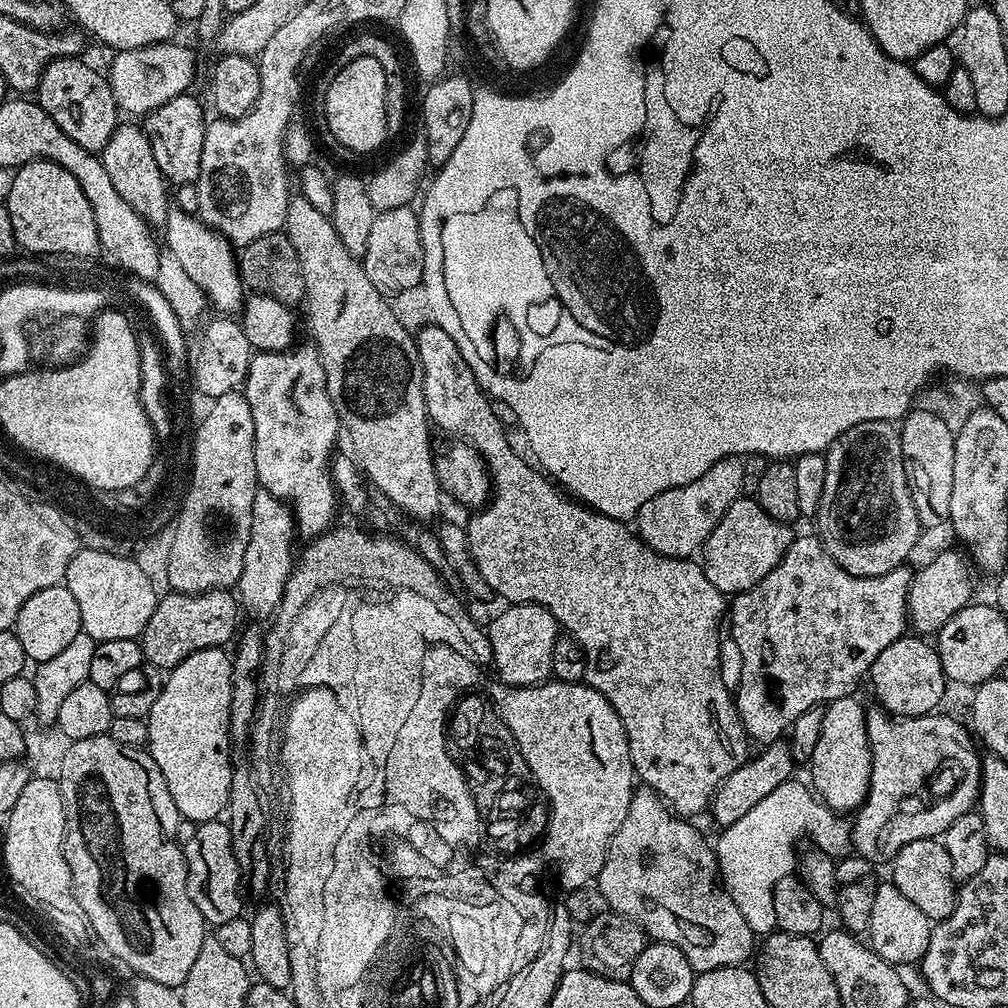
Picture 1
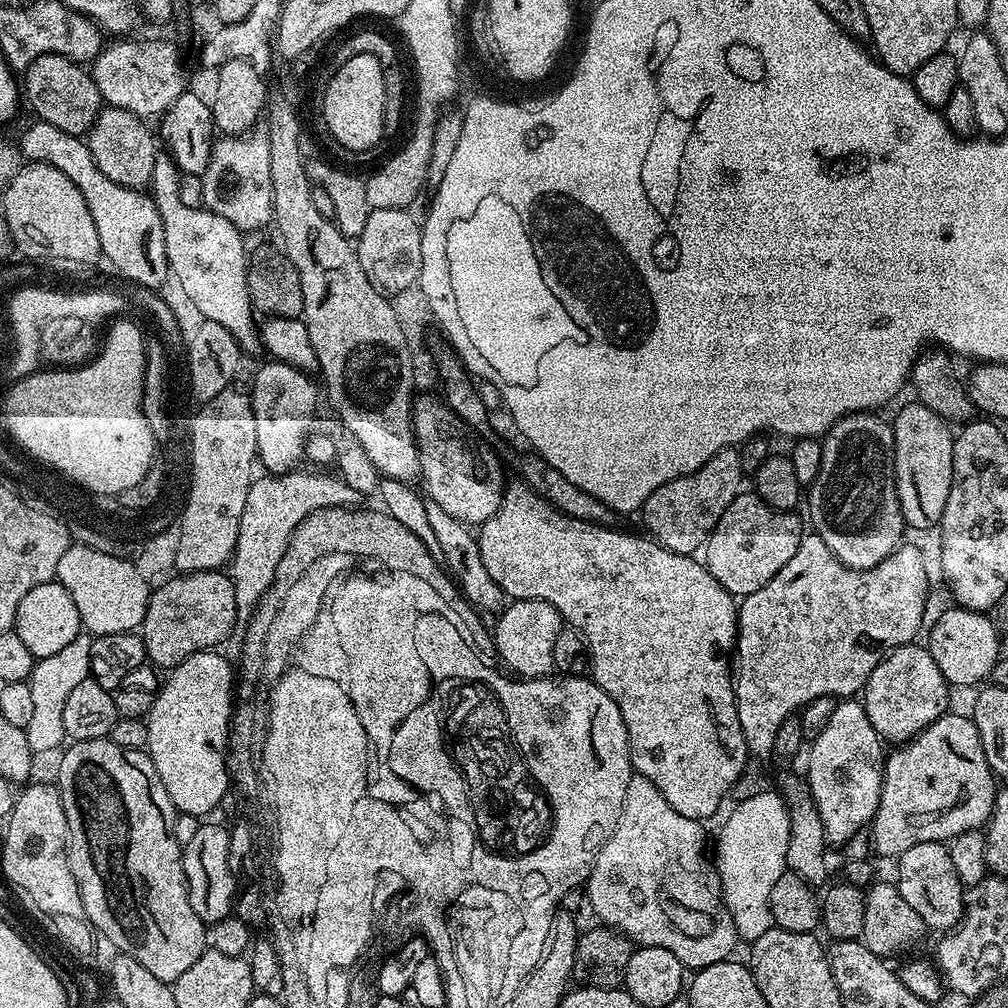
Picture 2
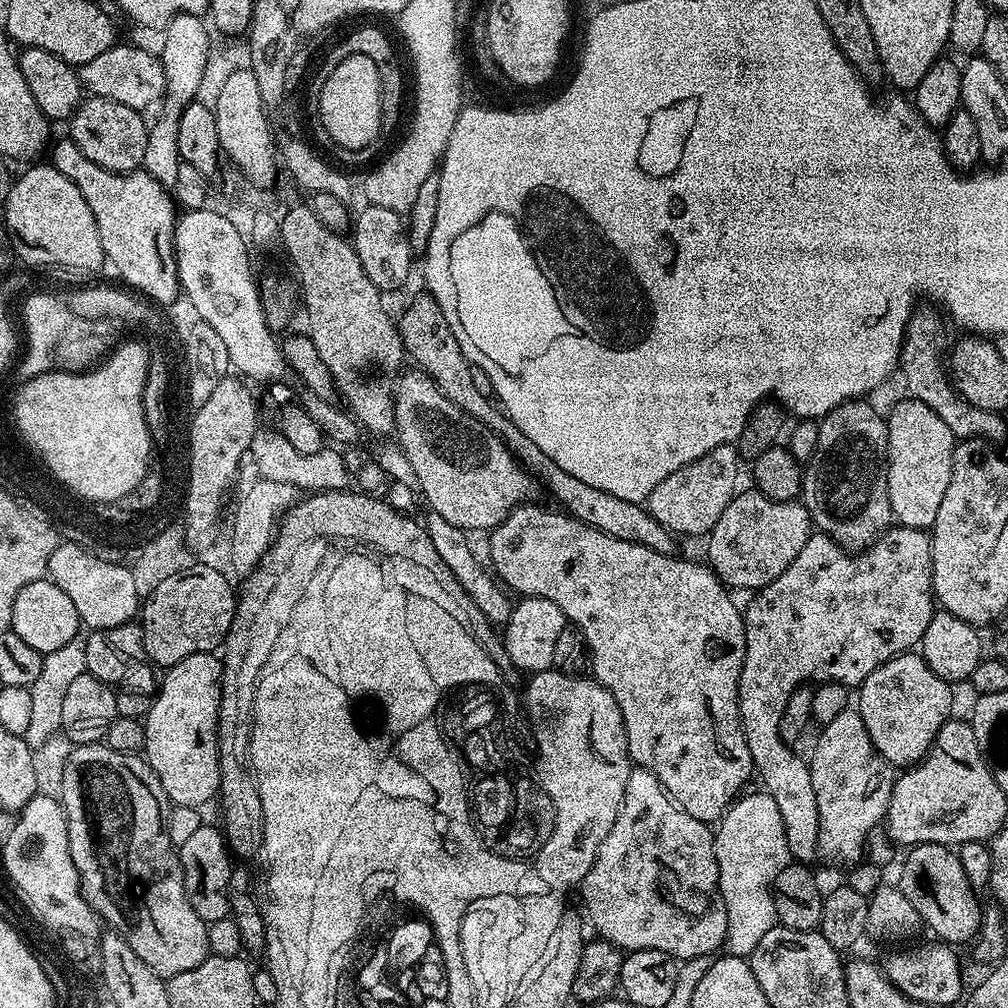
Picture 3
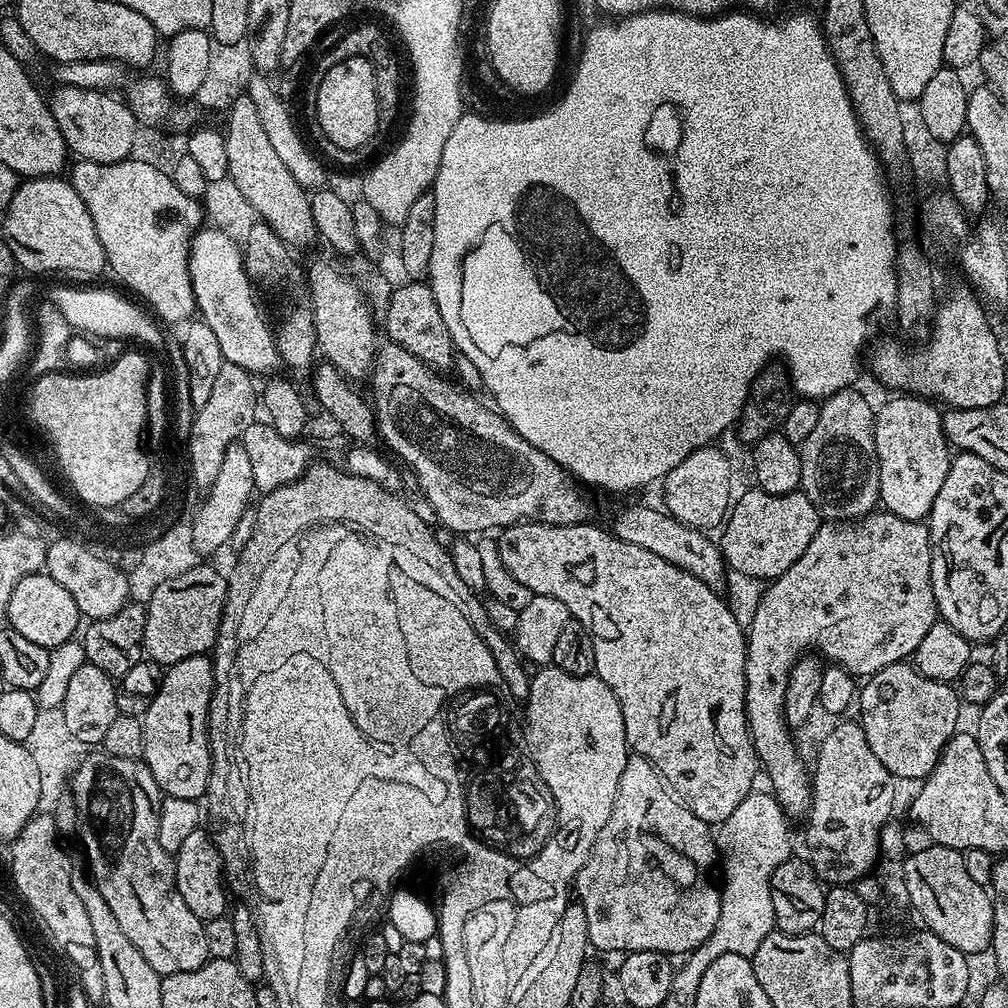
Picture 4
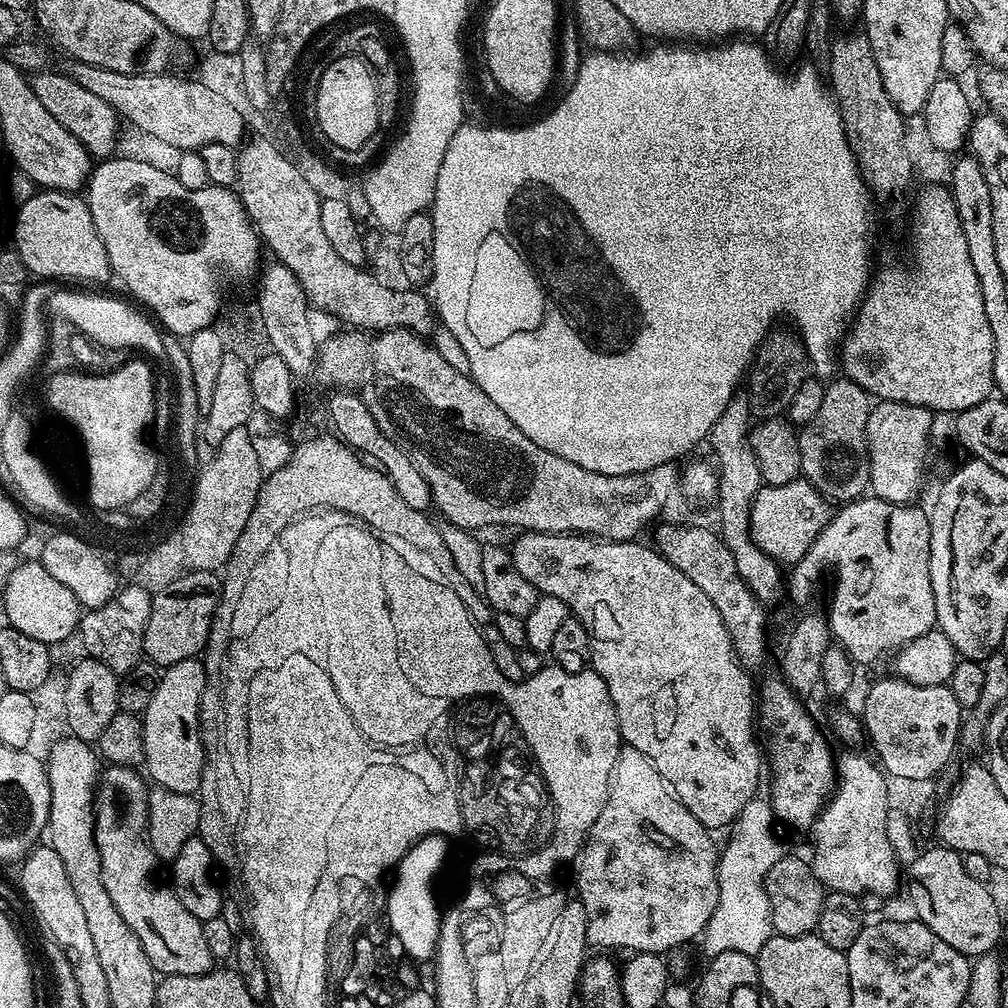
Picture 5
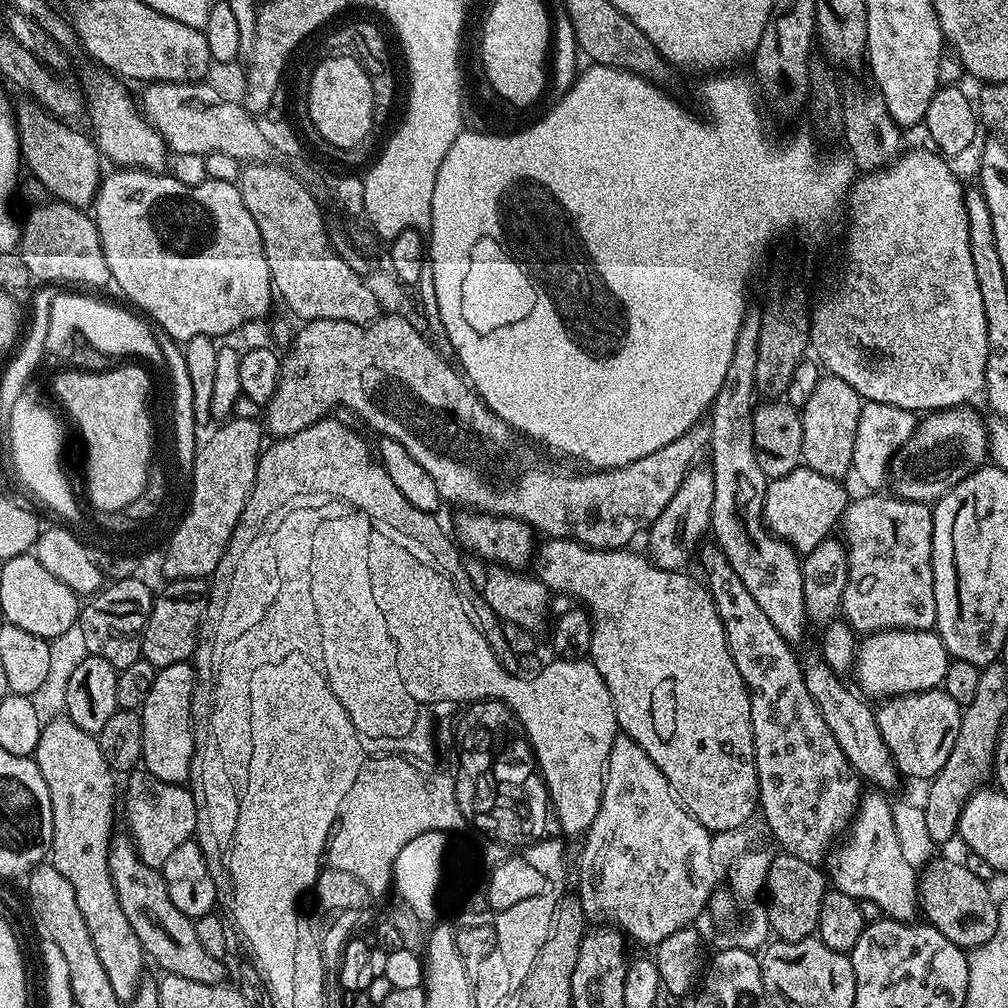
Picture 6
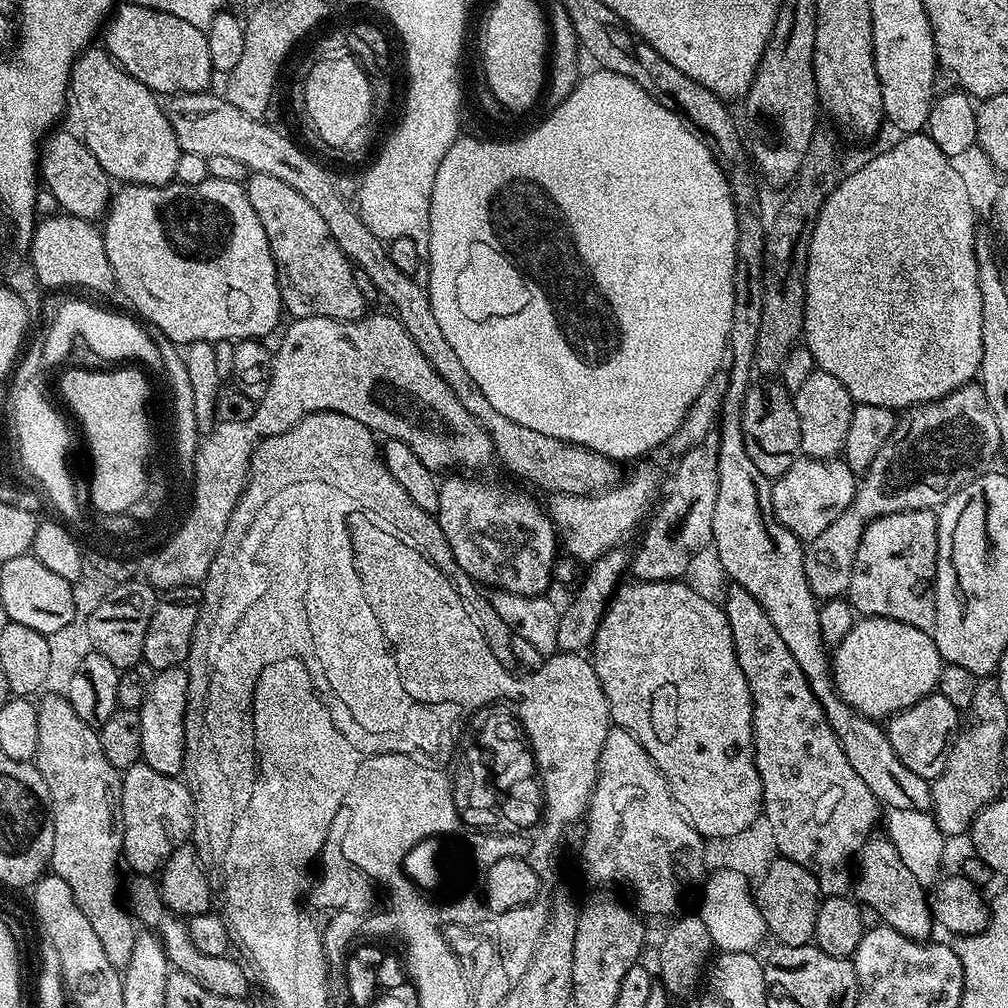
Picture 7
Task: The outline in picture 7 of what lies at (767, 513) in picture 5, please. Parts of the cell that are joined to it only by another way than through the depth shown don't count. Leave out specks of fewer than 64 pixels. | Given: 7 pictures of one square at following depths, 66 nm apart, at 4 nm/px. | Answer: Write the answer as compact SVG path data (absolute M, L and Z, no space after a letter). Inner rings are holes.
M801 458L790 466L790 470L786 470L786 474L772 480L772 511L801 542L807 542L818 538L818 534L822 534L822 530L826 530L826 526L830 526L830 522L834 522L834 518L838 518L852 505L857 487L857 473L853 472L843 459Z

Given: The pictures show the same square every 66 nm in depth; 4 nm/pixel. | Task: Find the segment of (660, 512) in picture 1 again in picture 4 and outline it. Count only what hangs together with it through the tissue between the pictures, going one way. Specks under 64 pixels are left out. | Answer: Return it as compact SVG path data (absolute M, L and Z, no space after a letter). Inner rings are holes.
M709 446L694 450L674 470L670 470L664 475L662 487L664 487L664 504L668 515L678 522L682 522L691 528L701 530L712 530L727 517L730 505L734 500L732 492L732 464L728 461L728 456L720 446Z

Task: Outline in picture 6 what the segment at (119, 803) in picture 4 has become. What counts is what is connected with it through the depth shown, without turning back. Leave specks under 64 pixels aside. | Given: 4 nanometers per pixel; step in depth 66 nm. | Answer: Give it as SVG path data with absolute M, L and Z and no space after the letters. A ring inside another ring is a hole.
M116 834L112 837L110 878L114 882L114 890L118 890L118 902L121 903L130 926L134 926L134 934L138 934L138 942L142 942L144 955L151 963L153 960L169 976L190 978L190 982L225 983L225 961L214 958L214 954L209 954L202 942L198 942L193 917L182 914L182 910L178 910L178 906L170 902L163 875L142 862L127 835Z

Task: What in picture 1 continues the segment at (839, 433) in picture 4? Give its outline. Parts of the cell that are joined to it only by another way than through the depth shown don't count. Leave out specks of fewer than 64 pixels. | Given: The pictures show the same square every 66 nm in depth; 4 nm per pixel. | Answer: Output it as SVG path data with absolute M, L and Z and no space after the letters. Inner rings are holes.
M886 420L858 422L858 426L850 426L850 430L840 435L823 457L826 487L822 490L822 502L818 502L814 523L824 549L835 558L840 568L855 576L881 576L901 567L919 542L922 525L904 469L899 427Z

